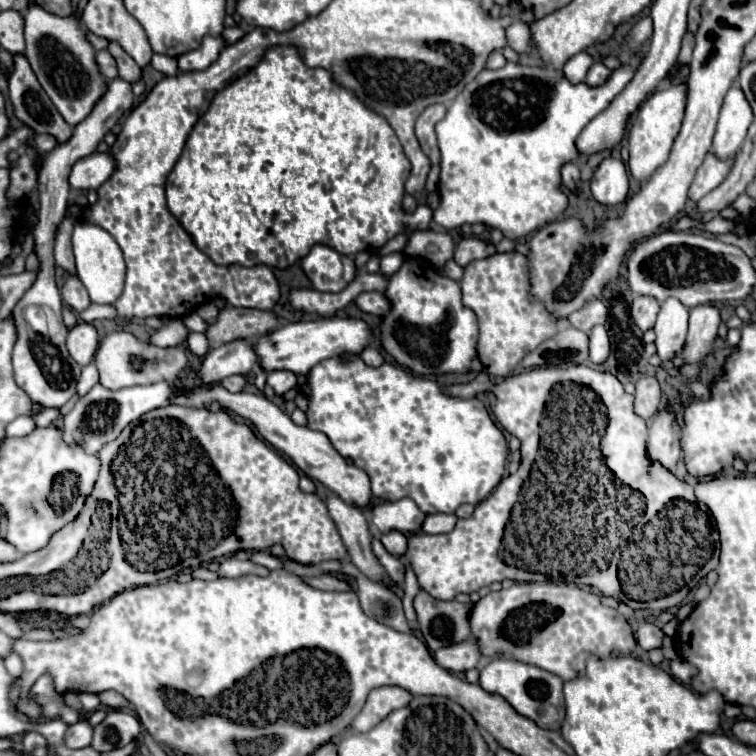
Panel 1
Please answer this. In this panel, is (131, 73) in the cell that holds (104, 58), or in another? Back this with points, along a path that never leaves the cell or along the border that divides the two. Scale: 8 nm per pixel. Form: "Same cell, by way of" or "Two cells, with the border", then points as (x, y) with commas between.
Two cells, with the border (107, 49), (108, 52), (110, 52), (110, 54), (112, 54), (112, 56), (116, 59), (119, 77)

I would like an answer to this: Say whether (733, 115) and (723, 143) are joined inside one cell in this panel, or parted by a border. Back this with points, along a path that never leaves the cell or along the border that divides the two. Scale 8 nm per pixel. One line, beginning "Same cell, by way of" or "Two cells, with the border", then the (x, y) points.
Same cell, by way of (723, 129)

